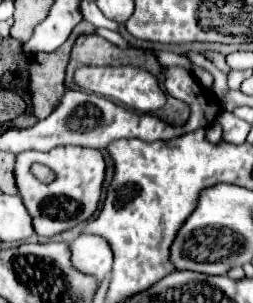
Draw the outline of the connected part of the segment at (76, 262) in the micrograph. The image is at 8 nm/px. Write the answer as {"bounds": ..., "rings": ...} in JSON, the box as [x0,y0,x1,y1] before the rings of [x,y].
{"bounds":[70,236,112,278],"rings":[[[78,236],[74,242],[70,242],[70,254],[72,254],[72,266],[82,272],[96,278],[106,278],[112,268],[112,254],[110,246],[106,246],[104,240],[98,236]]]}

